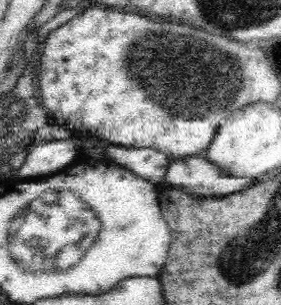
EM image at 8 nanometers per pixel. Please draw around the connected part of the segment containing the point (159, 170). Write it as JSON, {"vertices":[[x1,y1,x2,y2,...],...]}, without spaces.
{"vertices":[[107,145,107,157,152,184,162,181,172,162,165,154,154,149,123,149,115,145]]}

